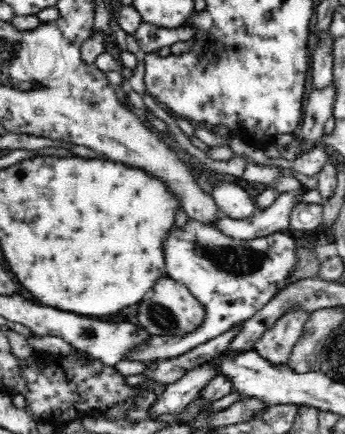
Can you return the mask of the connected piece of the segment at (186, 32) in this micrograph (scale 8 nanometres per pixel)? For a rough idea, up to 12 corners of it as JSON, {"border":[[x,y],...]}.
{"border":[[143,22],[133,35],[142,53],[194,40],[196,25],[165,29]]}

